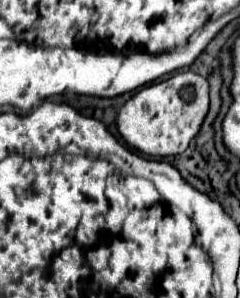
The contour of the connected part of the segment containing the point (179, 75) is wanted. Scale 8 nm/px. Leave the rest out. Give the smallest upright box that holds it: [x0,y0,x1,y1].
[117,72,209,156]

